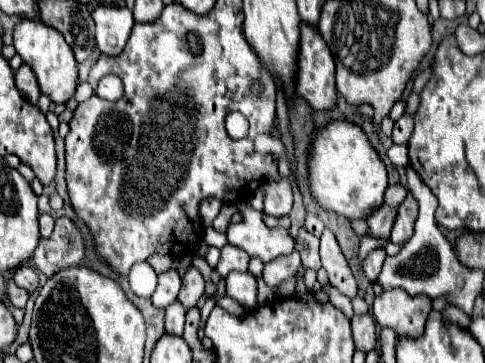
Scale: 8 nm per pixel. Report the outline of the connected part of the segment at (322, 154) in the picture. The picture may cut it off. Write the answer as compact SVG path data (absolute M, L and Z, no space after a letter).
M331 120L325 128L317 130L311 140L309 150L309 162L307 162L307 176L309 176L309 190L315 202L323 210L337 212L341 216L347 216L349 220L365 220L369 214L373 214L383 204L383 194L387 190L387 170L381 158L377 156L375 148L369 144L365 132L349 122L349 120Z

